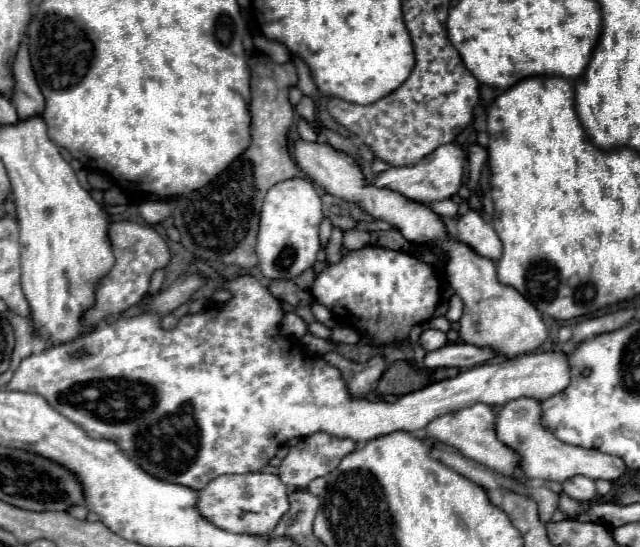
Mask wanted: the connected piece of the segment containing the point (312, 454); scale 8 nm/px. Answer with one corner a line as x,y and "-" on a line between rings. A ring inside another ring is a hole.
326,433
304,437
296,447
290,447
282,459
280,479
290,491
306,489
312,479
334,471
354,447
356,443
352,439
338,439

